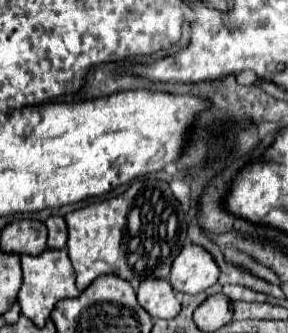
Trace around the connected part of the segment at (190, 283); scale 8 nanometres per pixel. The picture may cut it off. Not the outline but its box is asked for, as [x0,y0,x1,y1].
[169,243,219,295]

